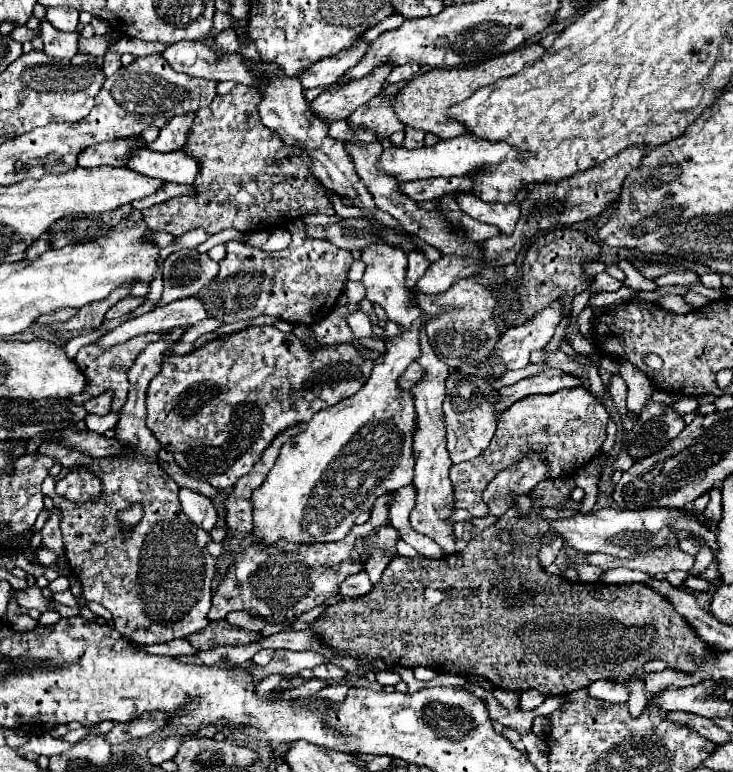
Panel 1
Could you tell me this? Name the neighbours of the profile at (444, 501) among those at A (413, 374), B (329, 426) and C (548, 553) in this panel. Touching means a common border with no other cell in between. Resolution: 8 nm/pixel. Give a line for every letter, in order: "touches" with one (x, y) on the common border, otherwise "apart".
A: touches (423, 374)
B: touches (413, 434)
C: apart

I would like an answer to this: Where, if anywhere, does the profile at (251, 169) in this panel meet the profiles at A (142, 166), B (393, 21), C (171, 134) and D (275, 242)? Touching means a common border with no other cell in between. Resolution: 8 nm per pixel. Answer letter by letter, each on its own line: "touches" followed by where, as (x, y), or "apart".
A: touches (193, 158)
B: apart
C: touches (189, 131)
D: touches (278, 228)

